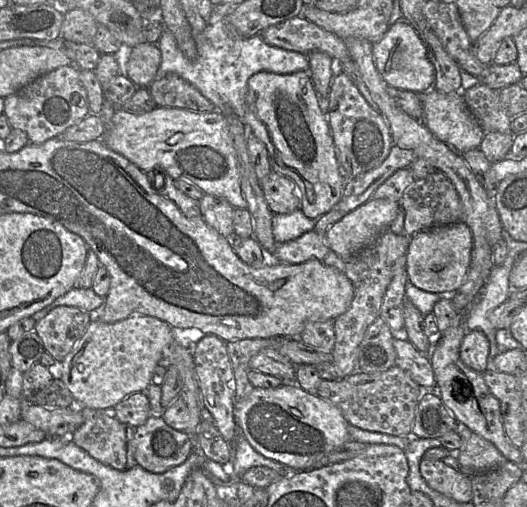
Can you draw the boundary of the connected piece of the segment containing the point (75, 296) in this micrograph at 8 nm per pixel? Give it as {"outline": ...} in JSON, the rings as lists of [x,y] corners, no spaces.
{"outline":[[[74,287],[52,303],[32,315],[35,322],[45,317],[52,309],[58,306],[73,306],[95,314],[104,304],[104,297],[97,295],[91,288]]]}

